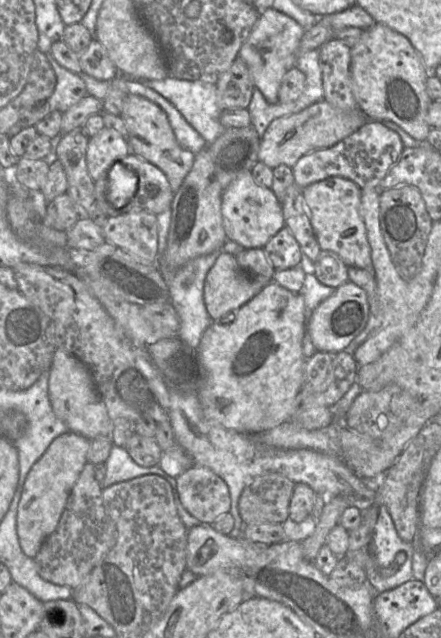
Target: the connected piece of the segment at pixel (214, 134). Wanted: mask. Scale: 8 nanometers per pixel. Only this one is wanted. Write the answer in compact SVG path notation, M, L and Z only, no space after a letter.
M119 75L129 81L139 81L144 86L162 95L180 112L208 145L212 144L226 130L219 120L222 109L218 103L216 86L214 84L202 81L180 80L172 77L167 77L164 80L136 80L125 75Z

